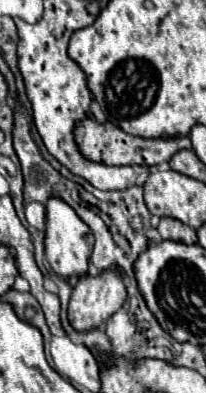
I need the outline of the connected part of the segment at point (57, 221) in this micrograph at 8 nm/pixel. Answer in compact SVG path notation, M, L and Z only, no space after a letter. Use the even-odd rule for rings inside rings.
M48 199L46 203L46 261L50 263L50 269L62 279L70 279L72 275L84 277L88 273L92 247L94 247L94 235L90 227L74 213L74 209L60 199Z

